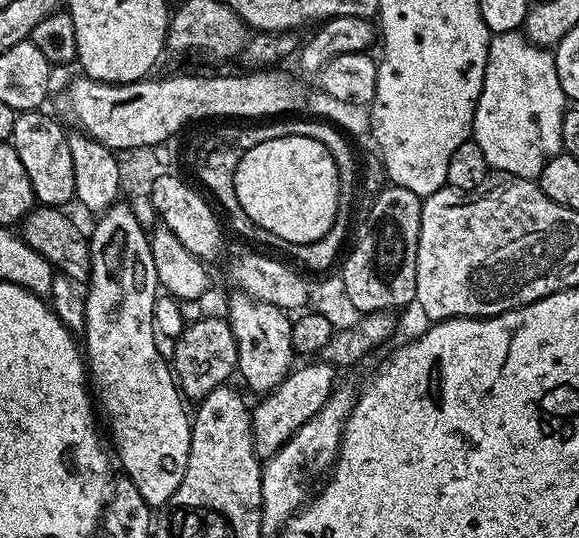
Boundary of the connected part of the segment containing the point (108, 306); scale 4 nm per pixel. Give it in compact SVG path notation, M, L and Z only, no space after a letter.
M116 202L98 217L99 220L95 224L95 229L89 232L89 243L91 246L91 274L86 281L87 301L85 302L84 328L82 335L87 336L87 344L85 340L85 363L89 369L89 384L93 389L94 399L97 401L97 412L107 423L107 428L111 431L111 440L115 443L114 455L117 457L117 464L121 469L122 475L128 476L133 482L133 486L137 486L137 490L141 494L141 498L145 498L145 502L152 510L162 509L169 502L169 498L173 498L173 494L177 494L177 486L181 486L181 478L185 478L185 470L189 466L189 442L191 441L191 422L192 417L189 412L183 409L185 405L184 397L181 395L178 383L175 378L174 371L169 363L165 352L155 345L157 339L157 331L154 318L154 304L157 296L160 295L161 289L159 279L157 278L157 270L153 266L153 254L151 253L151 242L149 232L141 228L141 224L137 222L130 203Z

